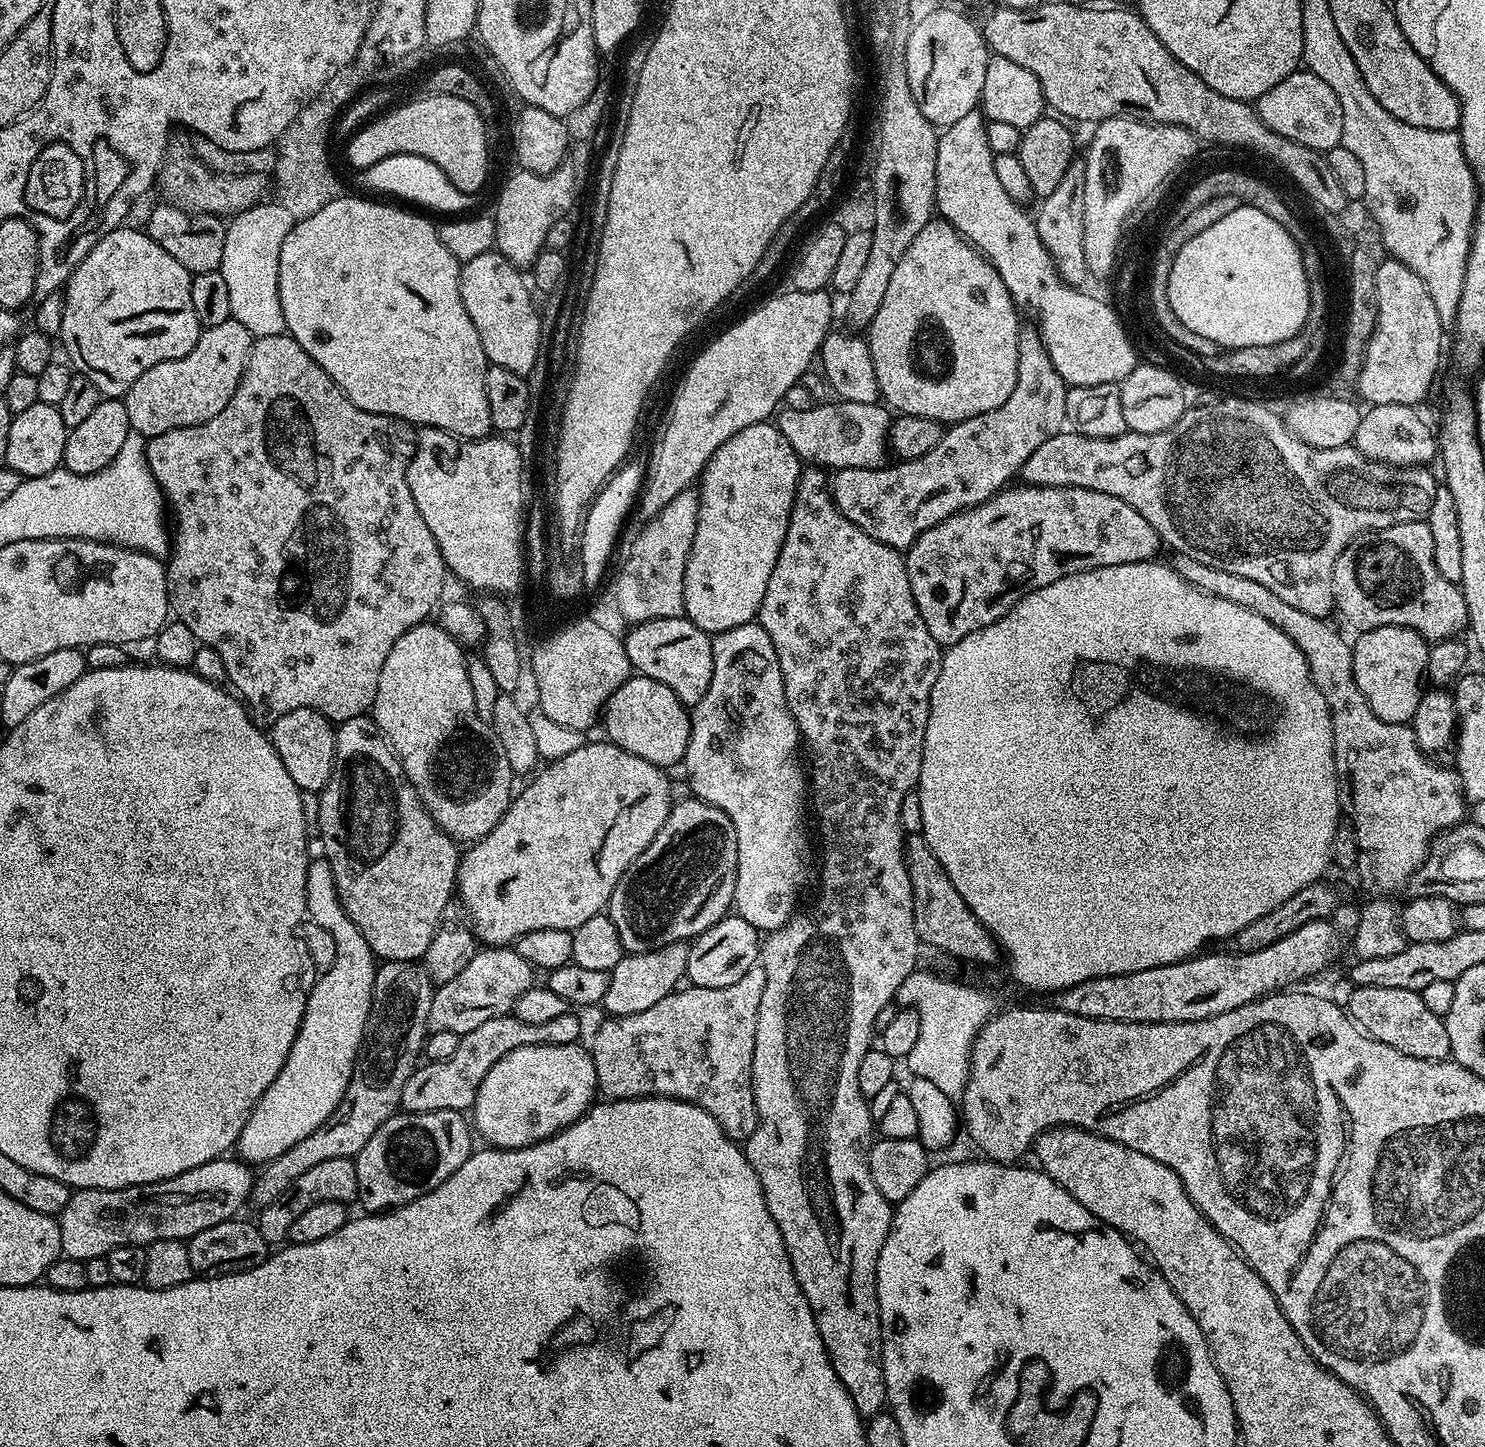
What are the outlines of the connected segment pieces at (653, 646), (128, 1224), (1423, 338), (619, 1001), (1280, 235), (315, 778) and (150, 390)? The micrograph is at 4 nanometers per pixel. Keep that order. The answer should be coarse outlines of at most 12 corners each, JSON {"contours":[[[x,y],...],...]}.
{"contours":[[[684,616],[627,629],[641,676],[702,702],[714,674],[712,636]],[[211,1160],[160,1183],[81,1188],[62,1254],[187,1240],[233,1219],[251,1167]],[[1376,266],[1376,331],[1354,385],[1368,406],[1419,405],[1446,326],[1418,274]],[[689,945],[626,954],[603,1011],[639,1014],[677,991]],[[1230,211],[1178,251],[1168,296],[1224,350],[1299,337],[1301,248]],[[318,710],[271,721],[270,739],[301,793],[334,766],[336,728]],[[230,318],[122,397],[147,438],[210,422],[249,366]]]}

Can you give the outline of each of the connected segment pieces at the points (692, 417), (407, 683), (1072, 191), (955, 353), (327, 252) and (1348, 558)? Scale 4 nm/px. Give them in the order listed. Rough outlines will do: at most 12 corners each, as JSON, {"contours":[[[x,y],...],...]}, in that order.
{"contours":[[[827,291],[732,324],[672,396],[638,499],[657,516],[813,367]],[[406,630],[370,715],[424,809],[475,842],[514,799],[465,649]],[[1073,162],[1034,212],[1060,279],[1090,277],[1082,242],[1086,174]],[[948,220],[866,329],[883,403],[945,426],[1002,406],[1018,305]],[[341,194],[278,254],[292,336],[367,412],[493,431],[460,266]],[[1411,520],[1351,540],[1334,566],[1352,624],[1465,631],[1464,590]]]}

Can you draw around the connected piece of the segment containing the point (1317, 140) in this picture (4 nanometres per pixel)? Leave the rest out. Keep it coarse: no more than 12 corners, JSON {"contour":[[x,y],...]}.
{"contour":[[1291,72],[1262,94],[1262,122],[1325,154],[1342,106],[1322,78]]}

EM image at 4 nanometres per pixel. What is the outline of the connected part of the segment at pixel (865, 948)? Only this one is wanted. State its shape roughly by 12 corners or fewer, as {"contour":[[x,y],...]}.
{"contour":[[801,471],[758,622],[821,892],[762,944],[743,1145],[856,1411],[888,1402],[858,1065],[917,971],[942,646]]}

